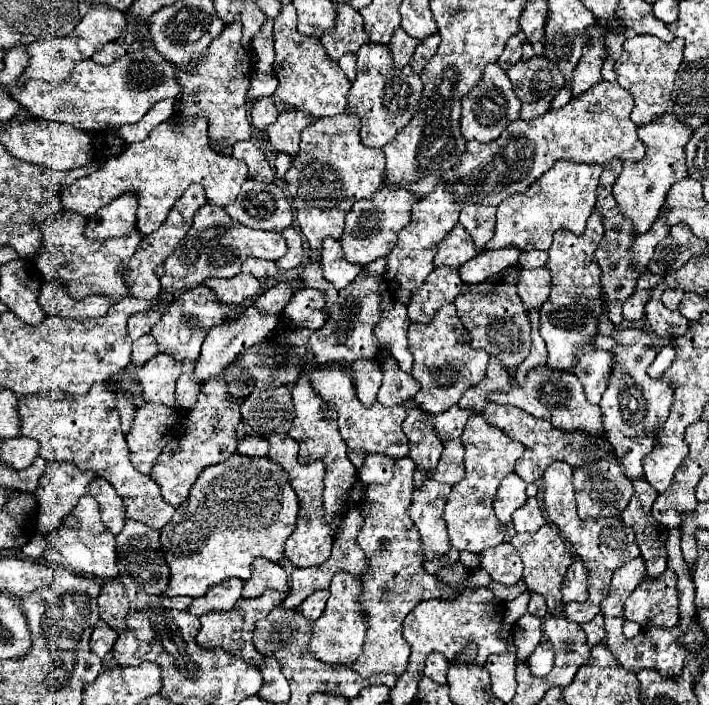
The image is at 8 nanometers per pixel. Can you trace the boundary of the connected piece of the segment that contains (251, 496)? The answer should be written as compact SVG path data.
M234 452L226 462L208 466L196 478L196 484L192 484L192 494L188 494L188 500L176 508L172 520L162 528L162 538L160 538L162 540L162 552L164 552L166 562L170 566L170 572L172 572L172 578L170 578L170 586L166 590L166 596L190 596L190 598L196 598L196 596L204 596L210 586L214 586L214 584L218 584L218 582L222 582L226 578L236 576L236 578L248 580L248 576L250 576L250 564L252 564L252 560L256 556L264 556L270 562L280 562L284 558L284 542L296 530L296 518L298 518L298 498L296 498L296 492L290 486L288 474L284 472L284 468L280 468L280 464L272 464L266 456L264 458L248 458L248 456L242 456L242 454Z

